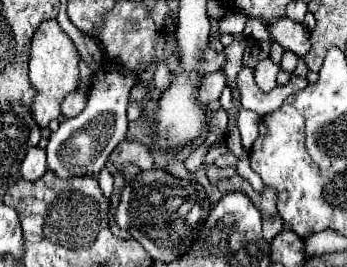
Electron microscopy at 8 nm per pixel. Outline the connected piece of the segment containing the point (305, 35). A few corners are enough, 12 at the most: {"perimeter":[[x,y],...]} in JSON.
{"perimeter":[[286,17],[270,33],[286,51],[304,57],[310,31]]}

